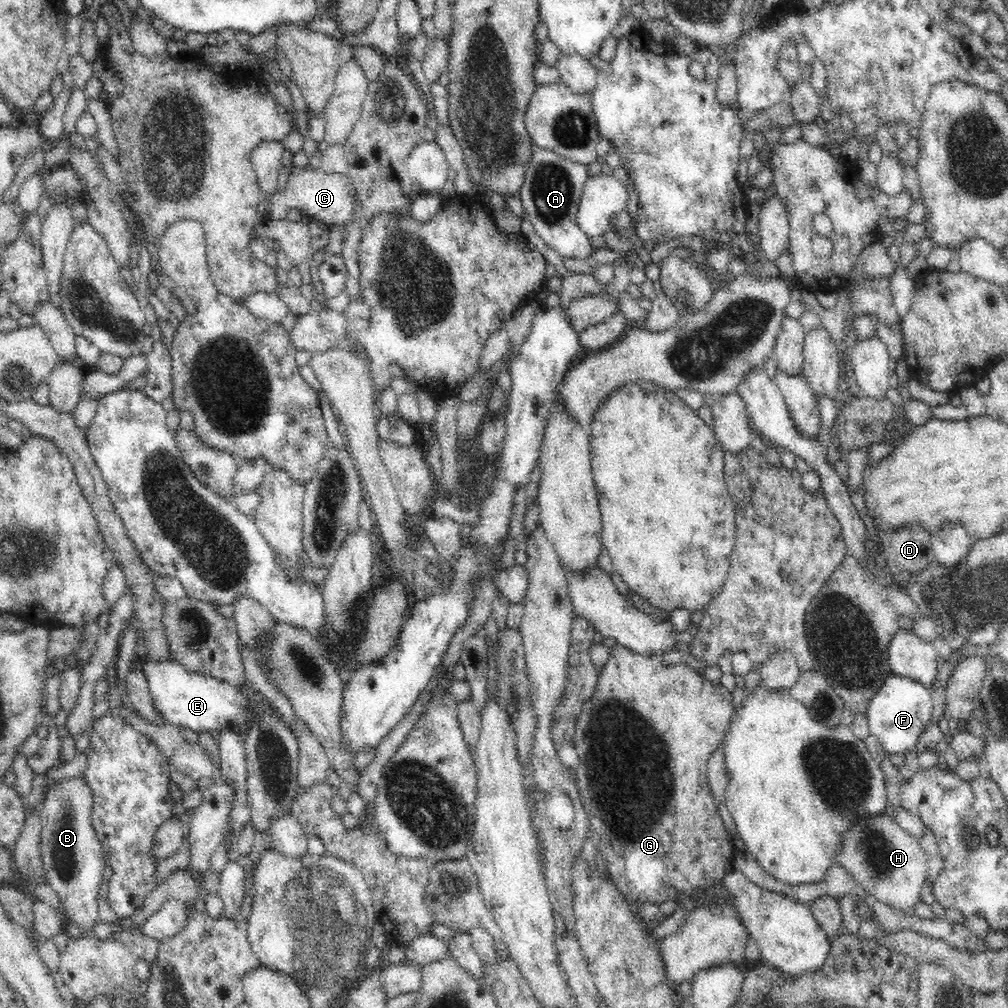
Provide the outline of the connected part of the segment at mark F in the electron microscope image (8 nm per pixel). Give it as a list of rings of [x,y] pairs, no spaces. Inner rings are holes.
[[[887,675],[880,688],[873,694],[867,708],[869,731],[889,755],[908,752],[915,748],[920,734],[930,722],[933,711],[932,693],[910,677]]]

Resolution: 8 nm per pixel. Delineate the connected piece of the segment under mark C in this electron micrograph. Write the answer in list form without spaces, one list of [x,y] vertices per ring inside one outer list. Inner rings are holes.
[[[294,166],[290,170],[285,189],[281,193],[269,196],[268,219],[284,220],[287,218],[288,208],[295,208],[306,216],[306,219],[320,221],[328,228],[332,224],[344,225],[351,220],[352,216],[350,188],[353,188],[353,181],[350,180],[347,173],[326,174],[320,168],[313,170]]]

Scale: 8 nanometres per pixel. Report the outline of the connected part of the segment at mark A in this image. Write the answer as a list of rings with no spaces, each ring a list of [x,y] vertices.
[[[540,148],[533,152],[525,170],[524,186],[520,192],[523,212],[528,214],[528,220],[542,240],[564,258],[589,259],[592,252],[594,241],[577,223],[578,207],[588,177],[586,165],[576,164],[552,150]]]

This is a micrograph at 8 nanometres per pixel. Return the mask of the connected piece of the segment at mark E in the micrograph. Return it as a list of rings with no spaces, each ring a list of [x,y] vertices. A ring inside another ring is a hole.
[[[174,659],[154,660],[140,666],[140,670],[148,681],[148,692],[152,703],[164,722],[174,727],[190,728],[196,733],[220,731],[224,724],[233,724],[240,733],[244,733],[242,720],[248,716],[248,697],[240,691],[239,686],[204,676],[198,672],[190,672]]]

